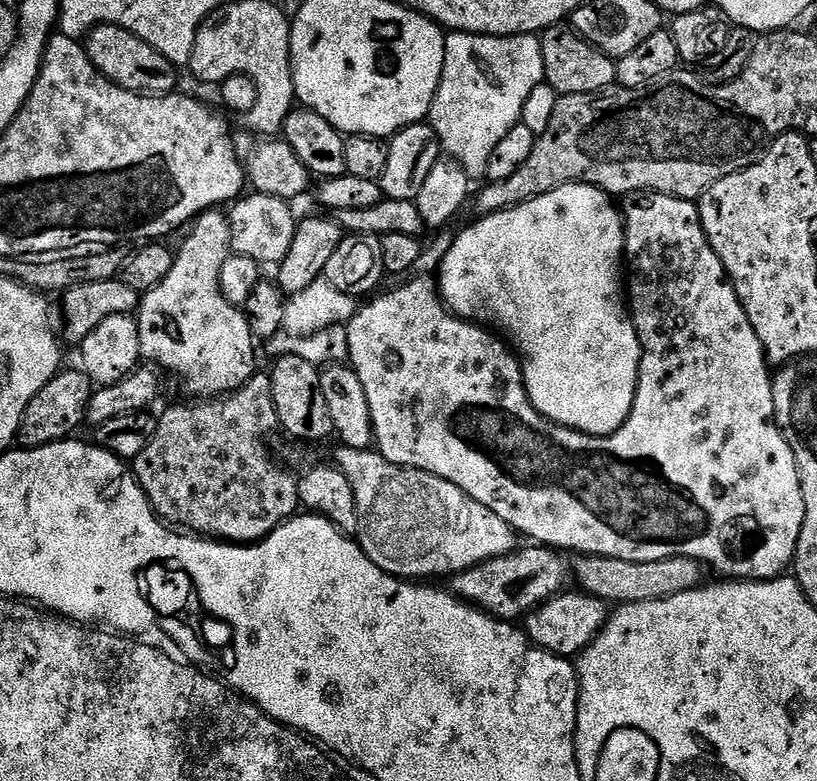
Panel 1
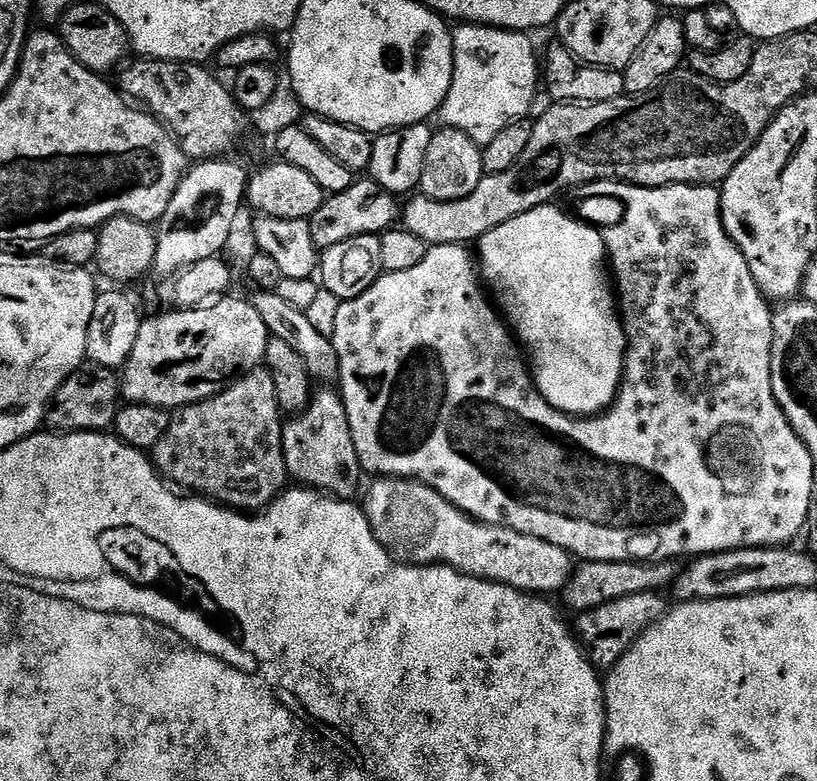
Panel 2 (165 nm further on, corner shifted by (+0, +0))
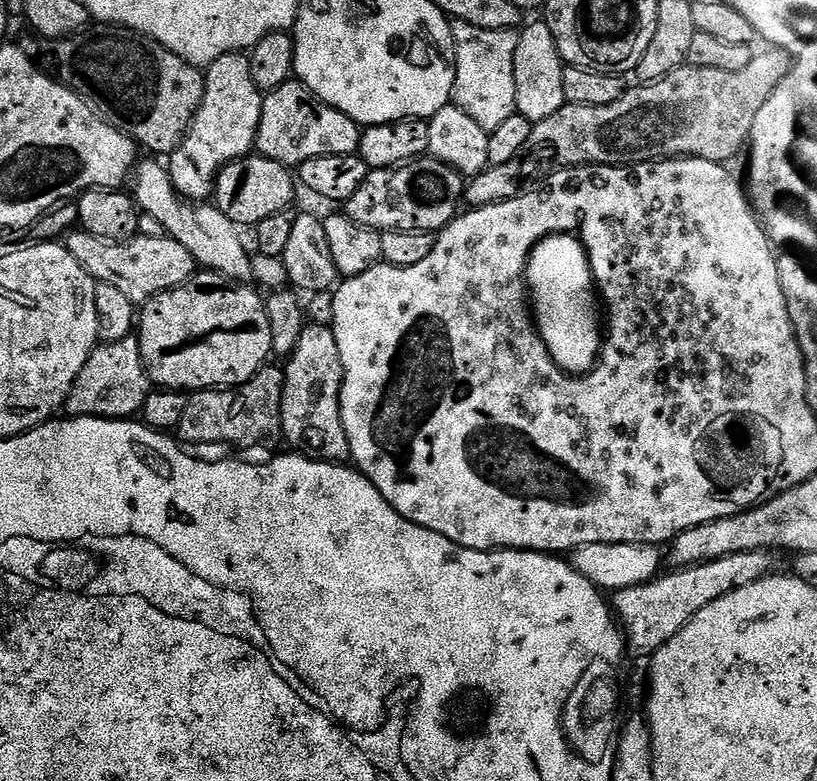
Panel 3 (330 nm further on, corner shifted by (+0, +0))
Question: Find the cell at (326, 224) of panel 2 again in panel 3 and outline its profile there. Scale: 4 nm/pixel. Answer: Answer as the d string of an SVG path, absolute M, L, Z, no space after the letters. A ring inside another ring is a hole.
M421 158L402 164L399 168L377 168L354 190L350 199L343 201L343 215L358 226L385 232L430 232L438 234L461 211L466 187L465 177L441 160Z

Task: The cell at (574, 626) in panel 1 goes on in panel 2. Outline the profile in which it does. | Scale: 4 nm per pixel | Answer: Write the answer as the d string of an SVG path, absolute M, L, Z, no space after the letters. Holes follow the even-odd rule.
M659 591L634 594L630 598L618 598L614 602L606 602L606 606L598 606L594 610L579 613L575 617L574 635L580 647L584 649L584 655L591 660L593 668L611 670L626 655L635 640L650 625L664 617L670 604L661 596Z

